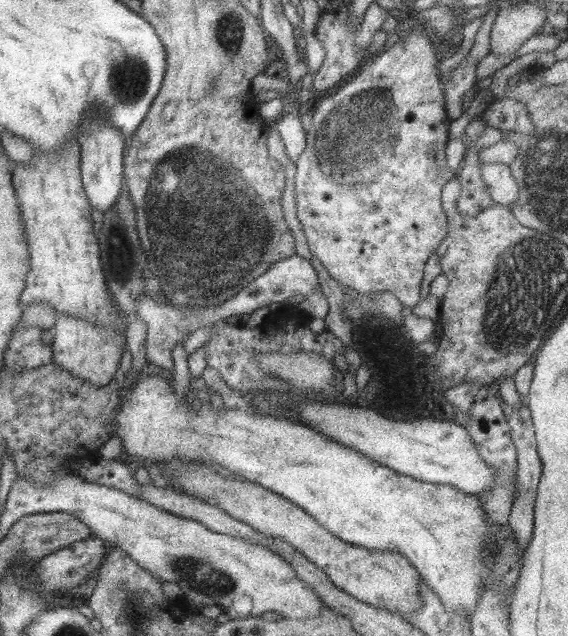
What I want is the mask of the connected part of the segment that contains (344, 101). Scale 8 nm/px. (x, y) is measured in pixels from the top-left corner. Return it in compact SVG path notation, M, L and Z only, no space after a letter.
M417 29L405 33L400 43L373 56L361 71L346 80L335 94L325 97L322 103L319 102L315 106L306 148L296 163L296 215L303 225L310 252L319 258L330 276L338 283L350 286L361 294L391 291L397 300L403 303L403 306L409 306L412 309L421 299L421 280L423 280L426 262L433 254L433 250L436 250L447 236L447 215L441 205L443 187L446 183L456 181L459 172L459 169L452 170L447 165L445 150L449 142L449 125L452 120L447 115L445 95L443 95L440 75L436 70L437 64L440 63L427 30Z

